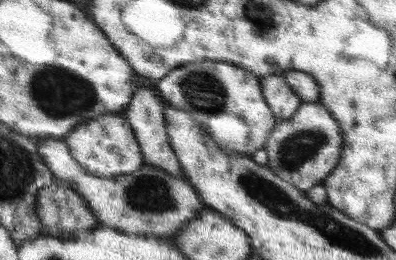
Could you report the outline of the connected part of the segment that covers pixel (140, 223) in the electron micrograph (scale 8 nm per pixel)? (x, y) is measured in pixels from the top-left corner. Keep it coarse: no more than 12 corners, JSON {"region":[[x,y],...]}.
{"region":[[63,141],[39,156],[100,225],[171,238],[208,210],[183,177],[146,165],[87,173]]}

